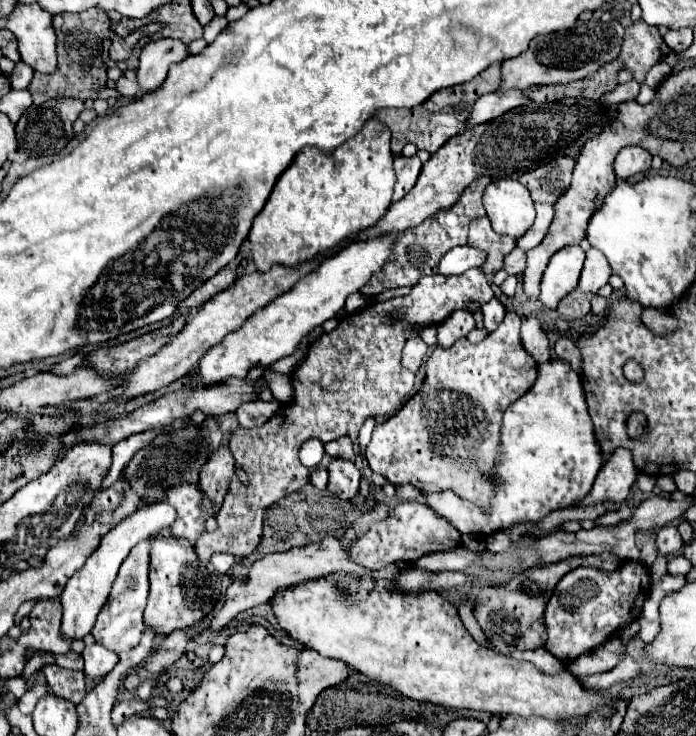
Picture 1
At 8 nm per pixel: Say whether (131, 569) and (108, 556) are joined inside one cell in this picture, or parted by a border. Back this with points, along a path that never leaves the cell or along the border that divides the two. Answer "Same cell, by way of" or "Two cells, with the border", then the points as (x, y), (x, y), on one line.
Two cells, with the border (91, 633), (99, 611), (107, 602), (111, 587), (114, 585), (122, 562), (125, 562), (134, 546), (137, 546), (142, 540), (151, 539)

